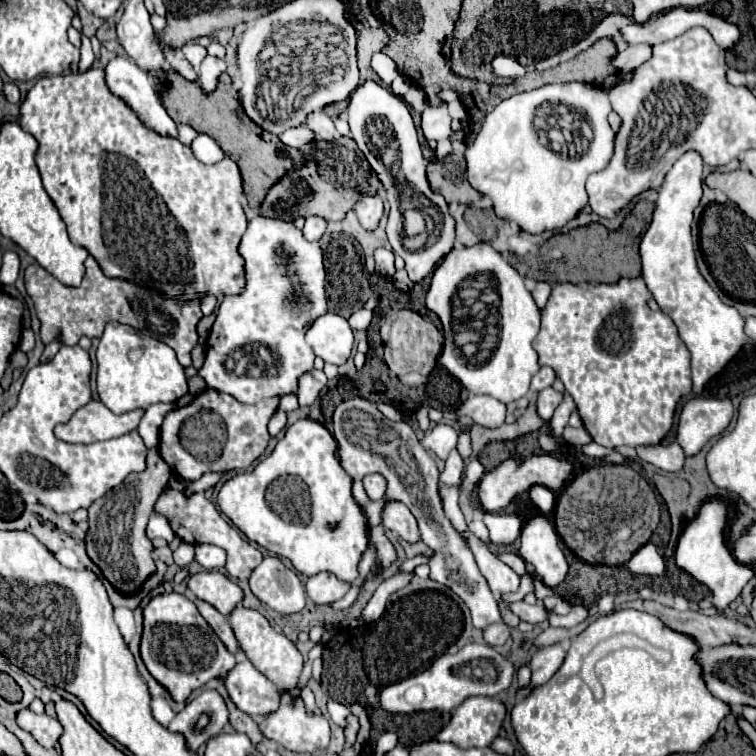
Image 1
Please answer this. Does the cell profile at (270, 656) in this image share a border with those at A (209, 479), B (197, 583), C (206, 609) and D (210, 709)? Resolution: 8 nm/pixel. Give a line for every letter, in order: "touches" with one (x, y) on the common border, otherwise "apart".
A: apart
B: touches (234, 609)
C: touches (234, 634)
D: apart

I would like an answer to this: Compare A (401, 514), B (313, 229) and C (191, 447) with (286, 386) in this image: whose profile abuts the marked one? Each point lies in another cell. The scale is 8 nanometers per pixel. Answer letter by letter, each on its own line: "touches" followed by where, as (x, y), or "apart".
A: apart
B: touches (306, 238)
C: touches (238, 399)

